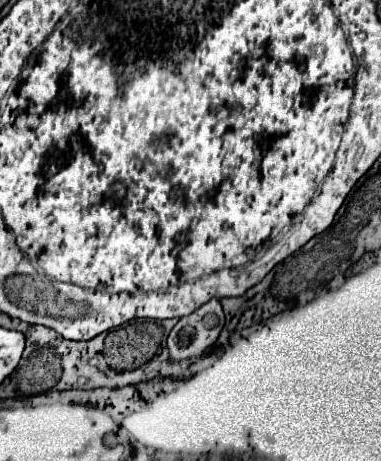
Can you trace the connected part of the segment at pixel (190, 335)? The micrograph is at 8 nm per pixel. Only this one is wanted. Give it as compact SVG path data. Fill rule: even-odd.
M210 299L192 315L182 317L168 335L168 351L172 363L200 357L212 347L224 327L224 311L218 299Z

